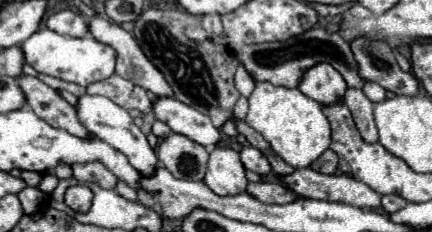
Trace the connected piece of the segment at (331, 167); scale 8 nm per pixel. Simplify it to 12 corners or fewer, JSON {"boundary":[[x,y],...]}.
{"boundary":[[326,150],[310,168],[322,174],[336,174],[338,156]]}

